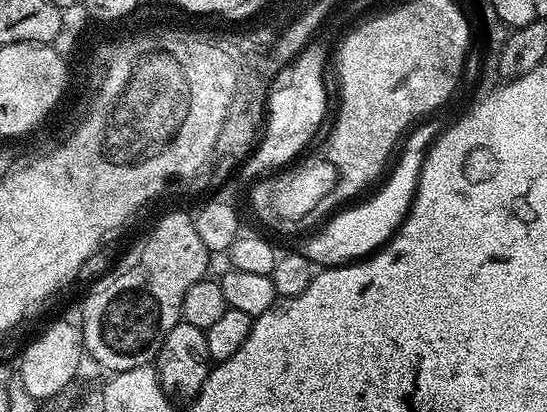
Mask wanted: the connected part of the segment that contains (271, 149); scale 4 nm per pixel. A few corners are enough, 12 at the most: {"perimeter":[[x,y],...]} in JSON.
{"perimeter":[[310,42],[271,86],[241,175],[291,164],[326,113],[328,53]]}

